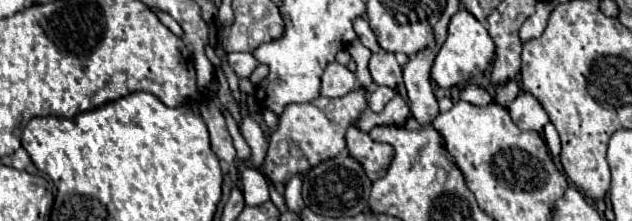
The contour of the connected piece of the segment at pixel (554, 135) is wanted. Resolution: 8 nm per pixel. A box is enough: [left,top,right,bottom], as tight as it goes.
[544,124,560,158]

